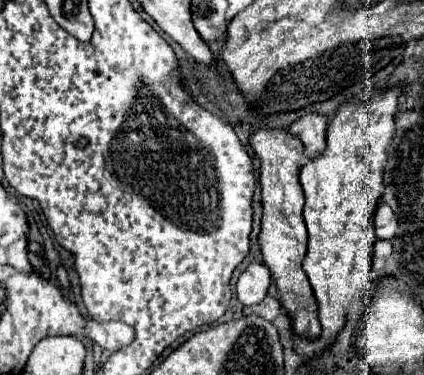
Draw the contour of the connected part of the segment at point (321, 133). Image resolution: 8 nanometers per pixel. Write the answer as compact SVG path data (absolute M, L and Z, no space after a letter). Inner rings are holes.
M308 113L290 125L290 133L300 137L300 141L304 143L304 153L308 159L316 157L324 149L326 121L328 119L322 113Z

